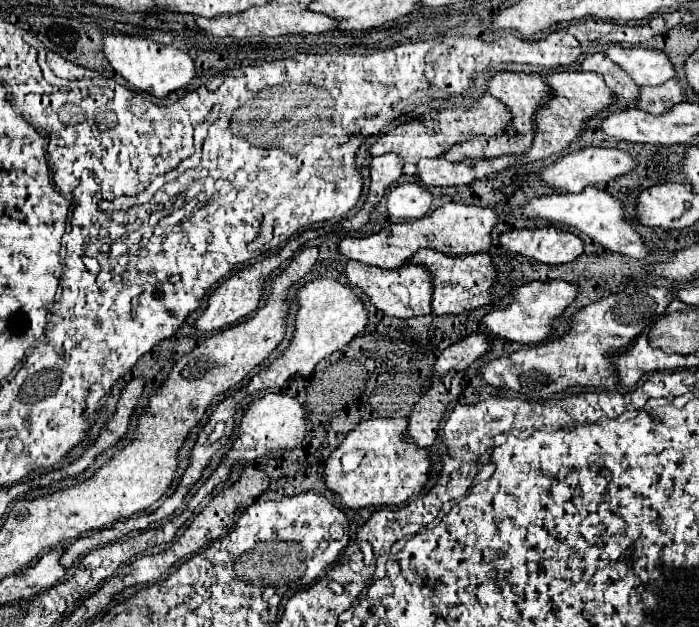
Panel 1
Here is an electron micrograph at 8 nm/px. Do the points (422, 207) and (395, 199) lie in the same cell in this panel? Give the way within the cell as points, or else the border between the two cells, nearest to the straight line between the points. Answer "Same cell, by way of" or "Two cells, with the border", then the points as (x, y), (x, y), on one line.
Same cell, by way of (417, 207)

